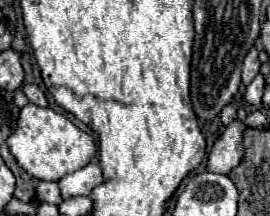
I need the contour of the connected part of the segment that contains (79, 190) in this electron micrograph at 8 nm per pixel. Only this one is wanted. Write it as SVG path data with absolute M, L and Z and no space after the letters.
M93 160L91 164L83 166L81 170L75 170L67 176L63 176L59 180L59 186L61 186L61 196L63 198L71 198L71 196L87 196L91 194L91 190L99 184L105 182L105 176L103 176L103 170L99 166L97 160Z

